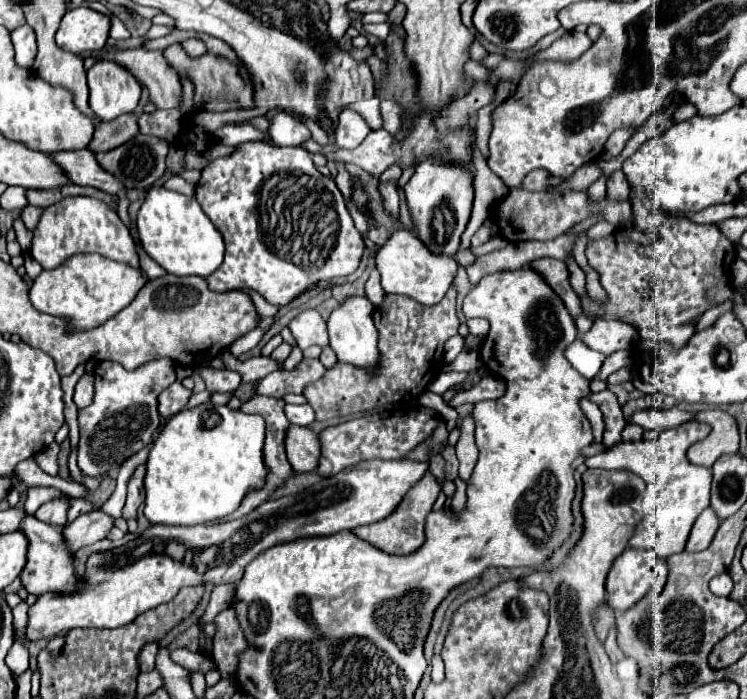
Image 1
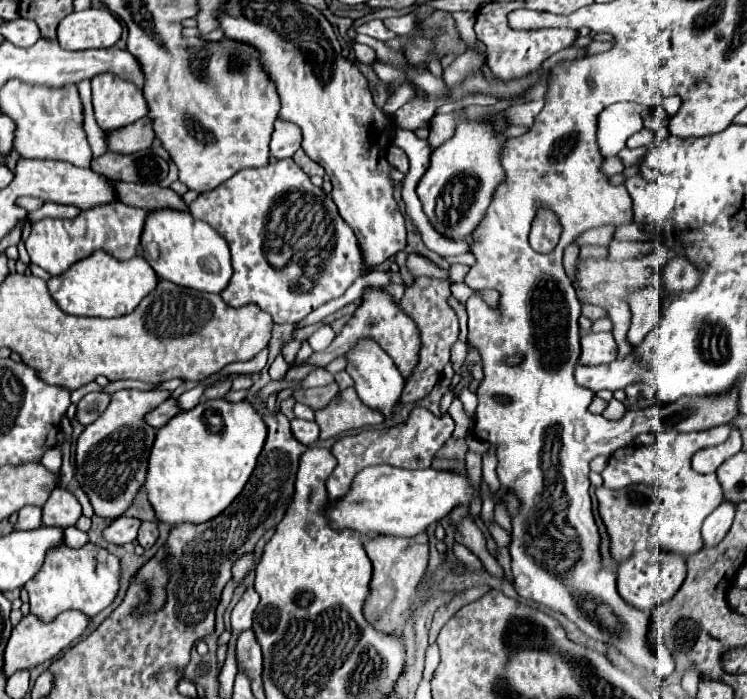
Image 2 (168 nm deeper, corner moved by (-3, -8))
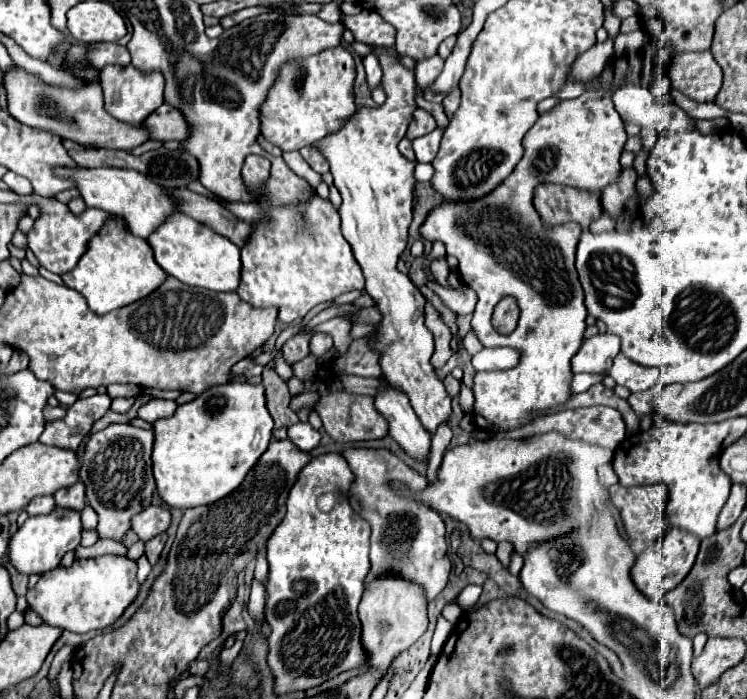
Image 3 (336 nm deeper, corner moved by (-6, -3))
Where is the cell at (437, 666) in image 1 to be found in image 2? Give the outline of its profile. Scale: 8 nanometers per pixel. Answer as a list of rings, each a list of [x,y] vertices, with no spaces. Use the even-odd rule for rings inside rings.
[[[437,643],[429,645],[425,659],[426,665],[423,671],[423,678],[430,682],[433,679],[434,672],[437,669],[440,662],[440,654]]]

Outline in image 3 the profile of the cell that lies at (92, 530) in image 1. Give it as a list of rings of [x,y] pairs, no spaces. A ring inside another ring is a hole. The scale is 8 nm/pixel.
[[[149,506],[143,512],[139,512],[139,516],[135,516],[131,530],[143,540],[151,540],[163,532],[167,532],[171,524],[171,514],[167,508],[161,506]]]

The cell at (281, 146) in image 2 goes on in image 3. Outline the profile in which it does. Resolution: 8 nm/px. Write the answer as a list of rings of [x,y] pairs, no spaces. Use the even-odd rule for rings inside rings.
[[[343,46],[327,48],[309,58],[285,62],[259,108],[261,136],[281,150],[301,150],[303,146],[339,132],[339,128],[343,128],[343,124],[355,114],[353,84],[353,56]]]

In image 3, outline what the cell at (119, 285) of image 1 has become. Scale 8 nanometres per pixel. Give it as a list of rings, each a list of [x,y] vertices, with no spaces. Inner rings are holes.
[[[115,216],[113,220],[109,218],[103,224],[103,228],[89,240],[79,264],[71,272],[63,274],[63,282],[83,294],[87,306],[97,314],[117,310],[121,306],[137,302],[139,298],[149,296],[165,282],[165,278],[167,274],[155,262],[153,248],[149,246],[149,242],[145,238],[133,236],[125,220],[119,216]]]

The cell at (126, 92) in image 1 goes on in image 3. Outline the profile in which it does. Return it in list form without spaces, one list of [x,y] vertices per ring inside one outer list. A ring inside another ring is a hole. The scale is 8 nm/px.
[[[133,64],[129,66],[105,66],[101,70],[101,88],[105,94],[105,108],[115,116],[117,120],[125,120],[127,124],[139,124],[139,120],[145,120],[153,110],[157,110],[163,100],[165,90],[165,78],[161,72],[141,72]]]

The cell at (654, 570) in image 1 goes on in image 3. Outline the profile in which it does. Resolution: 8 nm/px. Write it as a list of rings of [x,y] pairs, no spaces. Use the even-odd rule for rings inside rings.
[[[671,528],[663,540],[657,540],[653,546],[645,548],[639,556],[637,562],[633,566],[631,578],[637,584],[637,588],[647,594],[651,600],[661,600],[669,590],[673,590],[677,584],[681,584],[681,580],[689,574],[697,552],[699,552],[699,538],[691,532],[679,530],[679,528]]]

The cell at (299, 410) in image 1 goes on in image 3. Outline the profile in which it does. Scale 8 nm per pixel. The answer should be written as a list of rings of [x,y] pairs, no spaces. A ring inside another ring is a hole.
[[[299,422],[287,428],[287,438],[303,452],[311,452],[319,444],[319,432],[309,422]]]

